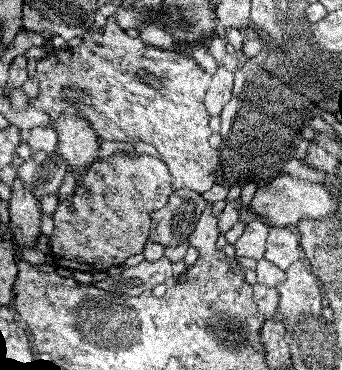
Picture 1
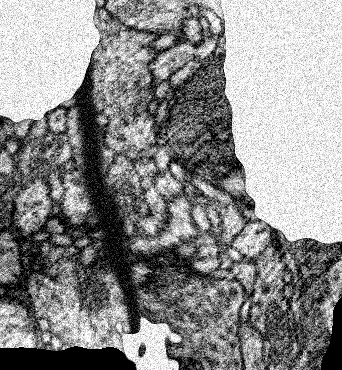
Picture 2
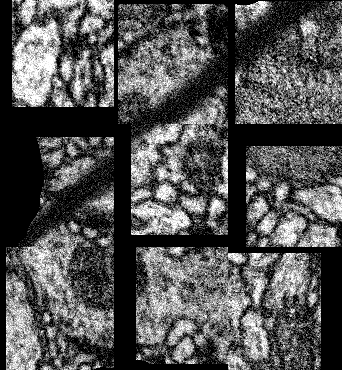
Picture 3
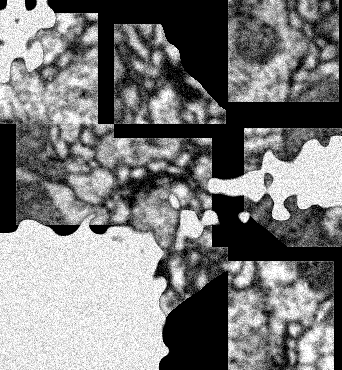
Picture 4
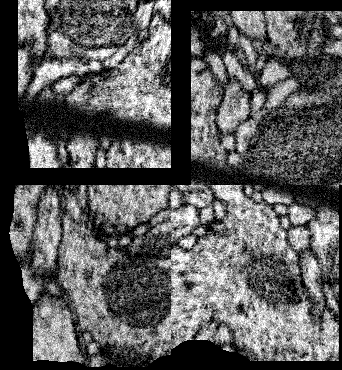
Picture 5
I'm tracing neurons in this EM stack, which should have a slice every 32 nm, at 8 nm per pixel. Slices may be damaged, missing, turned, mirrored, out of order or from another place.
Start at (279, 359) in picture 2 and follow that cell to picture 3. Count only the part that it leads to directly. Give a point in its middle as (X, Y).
(295, 355)

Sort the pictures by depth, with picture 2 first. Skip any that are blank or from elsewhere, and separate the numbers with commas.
2, 4, 3, 1, 5

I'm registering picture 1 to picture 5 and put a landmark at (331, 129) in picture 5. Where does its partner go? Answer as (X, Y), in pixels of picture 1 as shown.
(291, 97)

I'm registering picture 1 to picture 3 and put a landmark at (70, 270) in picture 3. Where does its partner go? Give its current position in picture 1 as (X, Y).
(75, 318)

